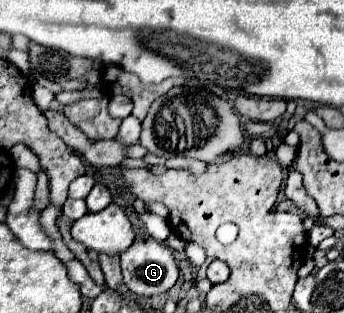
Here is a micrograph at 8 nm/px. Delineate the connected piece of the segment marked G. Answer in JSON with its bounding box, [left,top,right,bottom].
[121,239,179,297]

